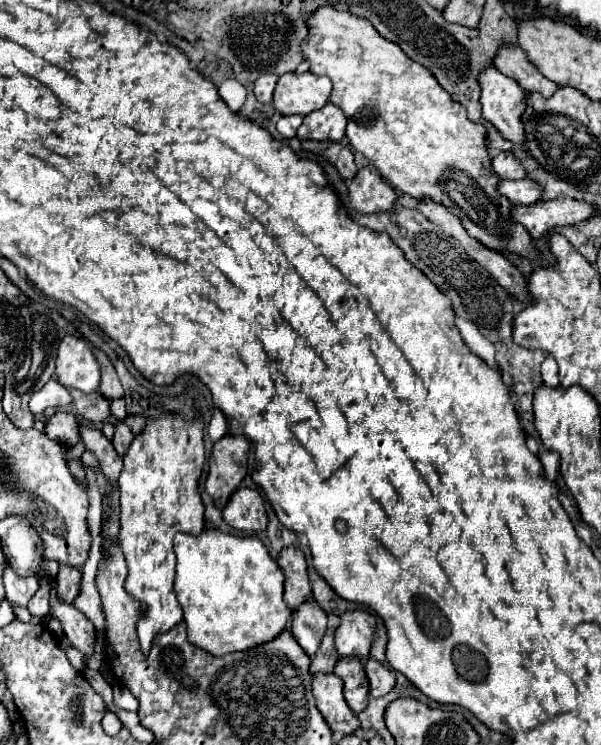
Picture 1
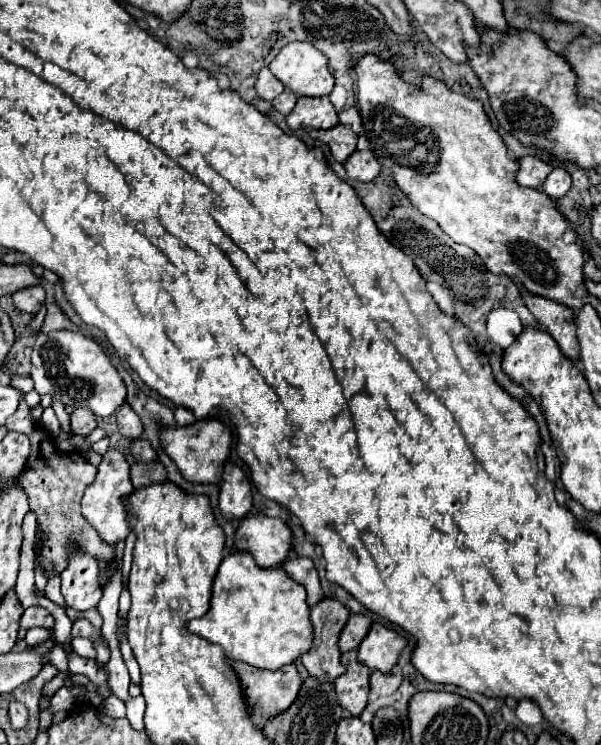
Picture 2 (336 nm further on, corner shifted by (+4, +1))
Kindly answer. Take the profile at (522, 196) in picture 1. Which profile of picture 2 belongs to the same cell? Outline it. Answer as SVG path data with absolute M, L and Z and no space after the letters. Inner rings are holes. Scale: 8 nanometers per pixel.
M554 168L550 172L550 176L546 178L546 182L544 182L544 192L552 200L558 200L558 198L562 198L570 190L570 186L572 186L570 174L564 168Z

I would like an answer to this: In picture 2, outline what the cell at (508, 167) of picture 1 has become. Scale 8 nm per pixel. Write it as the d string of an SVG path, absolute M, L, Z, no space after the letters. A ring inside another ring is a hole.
M524 156L518 162L520 162L520 170L516 174L516 180L520 182L520 186L528 186L528 188L542 186L544 180L548 178L548 174L554 170L552 164L540 160L536 156Z

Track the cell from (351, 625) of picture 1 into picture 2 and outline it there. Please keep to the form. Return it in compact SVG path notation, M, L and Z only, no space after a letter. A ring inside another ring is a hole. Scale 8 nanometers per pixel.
M376 622L358 646L358 662L370 670L390 672L406 644L408 642L404 636Z

